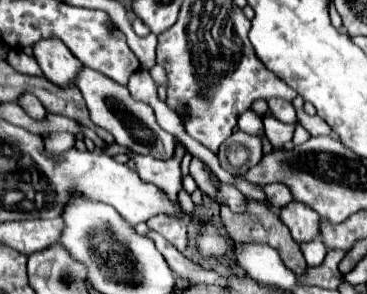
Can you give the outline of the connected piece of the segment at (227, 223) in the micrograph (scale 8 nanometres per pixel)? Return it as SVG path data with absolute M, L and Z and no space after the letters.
M248 200L246 202L246 212L230 212L230 208L226 208L226 204L220 204L220 218L222 218L222 224L224 224L224 228L228 232L228 238L232 242L236 242L236 244L248 244L248 242L268 244L268 246L272 246L282 256L282 262L296 276L308 272L308 264L306 264L304 256L302 256L300 246L294 244L294 240L290 236L290 230L282 224L282 220L278 218L278 214L268 208L268 204L258 202L258 200Z

